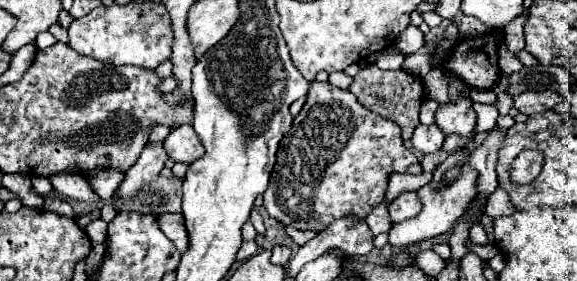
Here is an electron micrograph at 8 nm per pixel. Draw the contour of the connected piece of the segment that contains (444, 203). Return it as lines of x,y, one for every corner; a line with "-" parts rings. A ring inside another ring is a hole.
460,150
460,152
452,152
436,170
434,170
434,178
418,190
418,196
422,200
422,212
406,222
394,224
392,230
388,232
390,236
390,244
396,248
404,248
434,236
444,234
446,230
450,230
454,226
454,222
466,212
468,204
474,200
476,196
476,186
478,186
478,172
468,164
468,156
470,150

